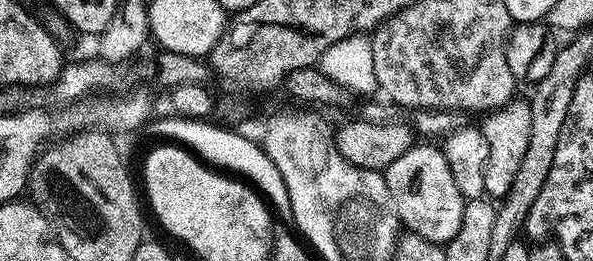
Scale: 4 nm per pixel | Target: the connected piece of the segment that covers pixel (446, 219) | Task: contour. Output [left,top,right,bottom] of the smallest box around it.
[385,141,464,245]

